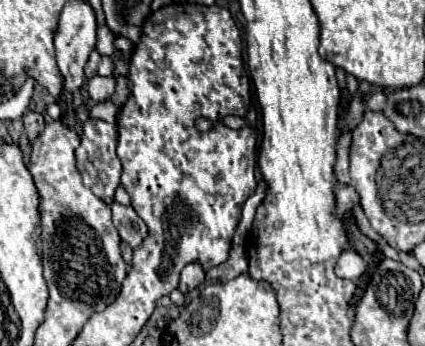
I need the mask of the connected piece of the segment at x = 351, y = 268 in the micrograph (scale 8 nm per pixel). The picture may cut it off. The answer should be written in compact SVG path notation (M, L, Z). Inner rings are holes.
M353 249L345 251L335 267L335 273L343 279L351 279L351 281L359 281L359 277L365 273L367 263L363 261L363 257L359 253L355 253Z

